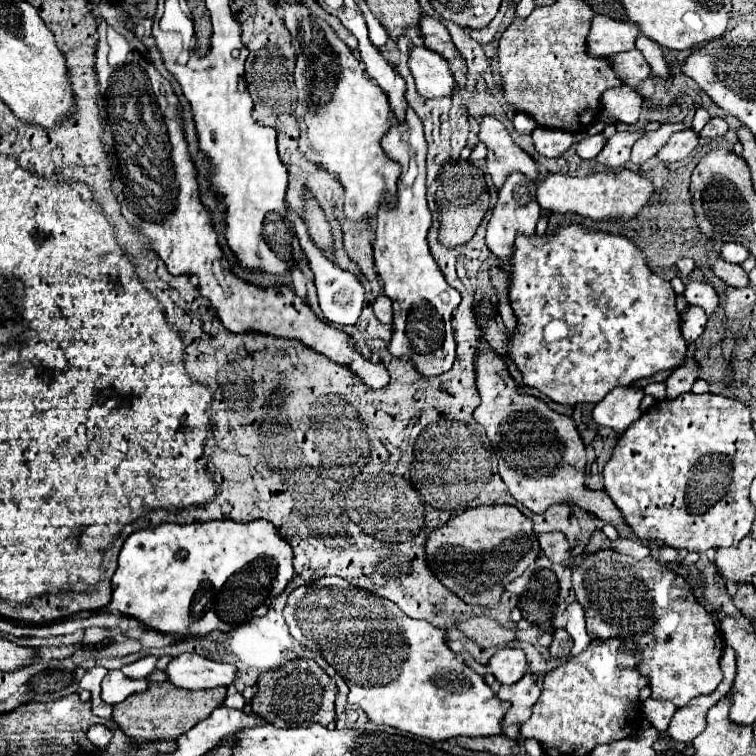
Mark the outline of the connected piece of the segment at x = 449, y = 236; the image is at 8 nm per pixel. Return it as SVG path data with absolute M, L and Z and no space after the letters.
M456 160L456 162L444 164L444 168L438 174L436 204L440 210L438 240L448 248L468 244L472 240L476 228L480 226L480 222L488 210L488 204L490 204L484 172L478 166L474 166L470 160Z

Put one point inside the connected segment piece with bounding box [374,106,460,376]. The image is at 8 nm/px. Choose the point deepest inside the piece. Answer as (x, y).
(423, 301)

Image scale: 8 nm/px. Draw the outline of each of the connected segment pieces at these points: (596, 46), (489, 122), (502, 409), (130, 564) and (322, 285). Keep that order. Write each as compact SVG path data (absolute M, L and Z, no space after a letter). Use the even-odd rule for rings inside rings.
M596 16L590 36L588 52L596 56L614 56L618 52L628 52L634 48L636 38L640 36L640 26L634 22L612 20L606 16Z
M484 116L478 136L488 146L486 166L488 166L488 174L492 176L492 182L498 190L504 186L506 178L512 172L522 172L526 178L530 178L534 182L540 180L538 164L520 146L514 144L514 140L510 138L510 134L502 126L502 122L498 122L492 116Z
M480 352L476 360L476 386L482 398L482 404L474 410L474 420L484 426L486 436L490 444L494 446L494 452L498 456L498 474L508 486L510 494L516 498L516 502L524 504L534 514L544 514L548 506L552 504L576 504L582 510L588 510L602 518L604 522L612 526L624 524L618 508L610 500L610 496L602 490L590 490L584 486L584 466L586 466L586 452L584 444L578 436L578 430L574 426L574 420L568 416L562 416L554 410L550 410L542 400L524 394L518 390L516 382L512 380L508 368L504 362L492 354L492 352Z
M216 520L216 522L200 522L200 524L190 524L190 526L178 526L178 524L158 524L158 526L150 526L138 532L132 532L128 536L128 540L124 542L120 556L118 556L118 570L112 576L112 600L106 606L108 612L122 612L126 616L132 616L136 620L140 620L144 626L152 628L152 630L160 630L164 634L182 634L182 636L204 636L210 634L212 630L222 630L222 632L230 632L234 628L238 628L240 624L246 624L250 618L254 616L264 616L272 604L272 600L276 596L280 596L288 582L294 576L294 568L292 568L292 546L286 538L282 538L276 530L274 524L270 524L268 520L252 520L252 522L234 522L234 520Z
M290 210L290 222L292 222L292 228L300 240L300 246L306 254L306 260L314 272L314 282L316 282L316 290L318 290L318 298L320 298L320 308L326 316L328 322L334 322L334 324L356 324L362 308L364 308L364 286L362 282L346 272L346 270L340 270L332 260L328 260L322 252L318 252L318 248L314 248L314 244L310 242L308 238L308 232L306 232L306 226L302 224L300 216L296 212Z

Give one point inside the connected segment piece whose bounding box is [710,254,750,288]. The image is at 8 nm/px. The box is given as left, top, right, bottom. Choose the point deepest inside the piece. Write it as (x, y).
(732, 274)

